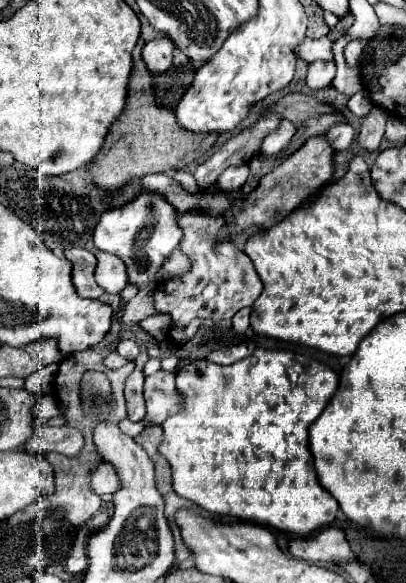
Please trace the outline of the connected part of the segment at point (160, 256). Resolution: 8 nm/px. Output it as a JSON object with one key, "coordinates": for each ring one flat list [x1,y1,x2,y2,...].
{"coordinates":[[144,191,124,207,104,211,92,237,96,249,112,253,124,261,130,283,134,283,138,289,146,289,156,281,158,271,168,261,170,253,178,247,182,231,176,225,176,211,166,201,166,197,162,195,162,199,156,199,152,193]]}

